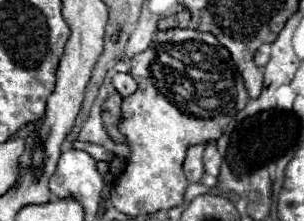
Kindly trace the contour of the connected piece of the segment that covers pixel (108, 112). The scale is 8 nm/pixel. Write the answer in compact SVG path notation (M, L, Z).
M113 93L105 99L105 105L103 105L103 113L101 113L101 119L103 119L103 127L107 129L107 133L111 135L113 141L121 141L125 143L125 137L119 133L119 115L121 115L121 103L123 99L119 97L119 93Z

